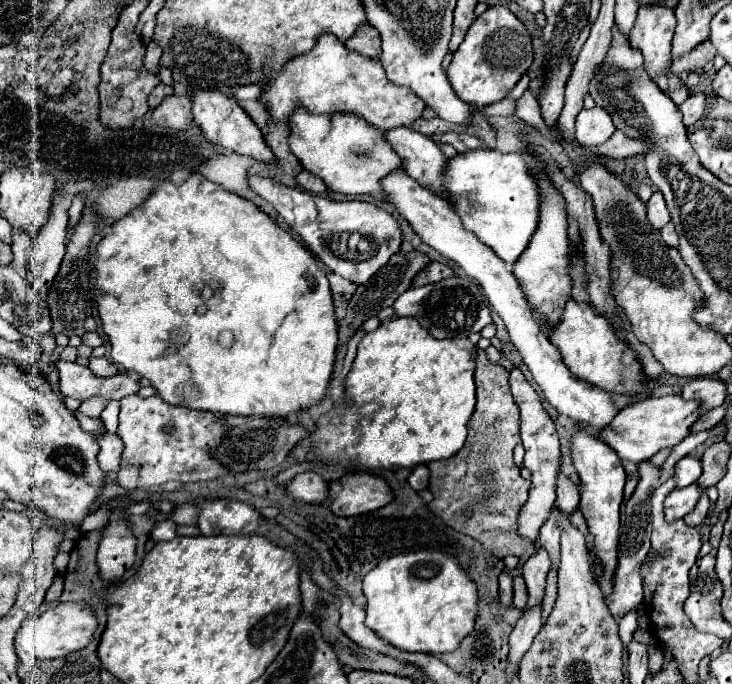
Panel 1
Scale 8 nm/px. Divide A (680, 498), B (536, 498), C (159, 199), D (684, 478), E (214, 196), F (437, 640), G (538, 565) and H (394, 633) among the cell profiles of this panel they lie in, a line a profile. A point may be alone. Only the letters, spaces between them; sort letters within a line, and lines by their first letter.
A
B
C E
D
F H
G

